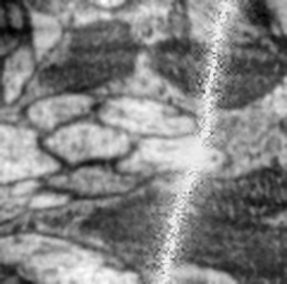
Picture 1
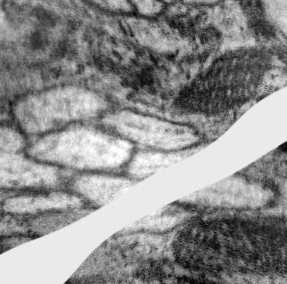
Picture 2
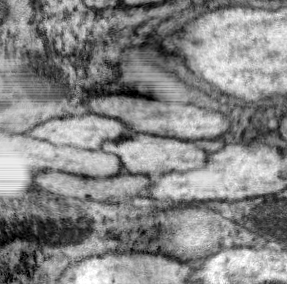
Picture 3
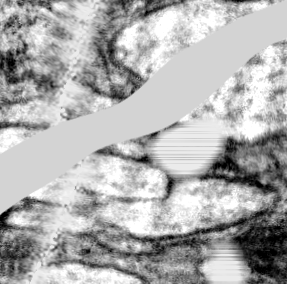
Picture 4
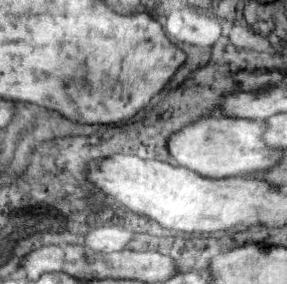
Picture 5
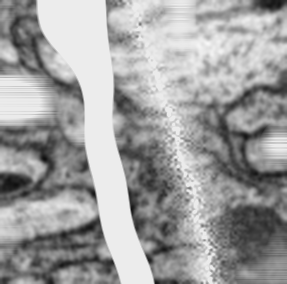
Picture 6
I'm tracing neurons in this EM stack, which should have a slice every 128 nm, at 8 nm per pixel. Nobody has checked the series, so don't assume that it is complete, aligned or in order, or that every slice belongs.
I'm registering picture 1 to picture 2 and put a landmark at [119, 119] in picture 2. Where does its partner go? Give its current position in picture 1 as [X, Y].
[145, 115]

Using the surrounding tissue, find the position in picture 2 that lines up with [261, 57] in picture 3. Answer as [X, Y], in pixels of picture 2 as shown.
[2, 21]

